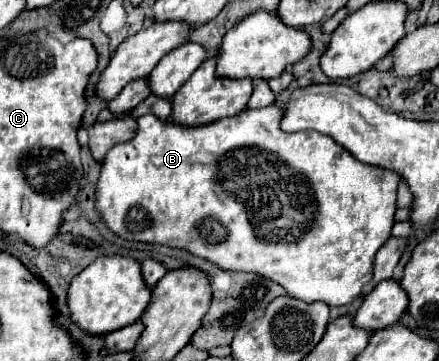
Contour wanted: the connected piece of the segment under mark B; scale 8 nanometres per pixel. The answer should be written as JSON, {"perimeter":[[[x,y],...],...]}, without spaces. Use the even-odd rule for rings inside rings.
{"perimeter":[[[270,105],[264,109],[244,109],[242,113],[234,117],[226,117],[226,119],[220,119],[202,127],[184,127],[174,121],[160,121],[152,113],[140,117],[136,137],[128,143],[120,143],[114,149],[110,149],[102,161],[102,173],[96,185],[96,211],[100,219],[106,223],[110,231],[114,231],[118,237],[126,241],[158,243],[158,245],[168,245],[174,249],[184,249],[196,257],[216,263],[224,271],[244,271],[244,273],[254,273],[254,275],[272,279],[274,283],[282,285],[288,295],[304,303],[324,301],[330,307],[352,303],[362,293],[362,289],[370,283],[374,255],[390,237],[390,231],[394,225],[394,213],[396,213],[396,187],[402,179],[400,175],[392,171],[384,171],[382,167],[360,163],[344,147],[340,147],[330,135],[318,133],[318,131],[284,133],[280,129],[280,119],[282,119],[282,109],[276,105]],[[218,223],[228,231],[222,243],[218,243]]]}

